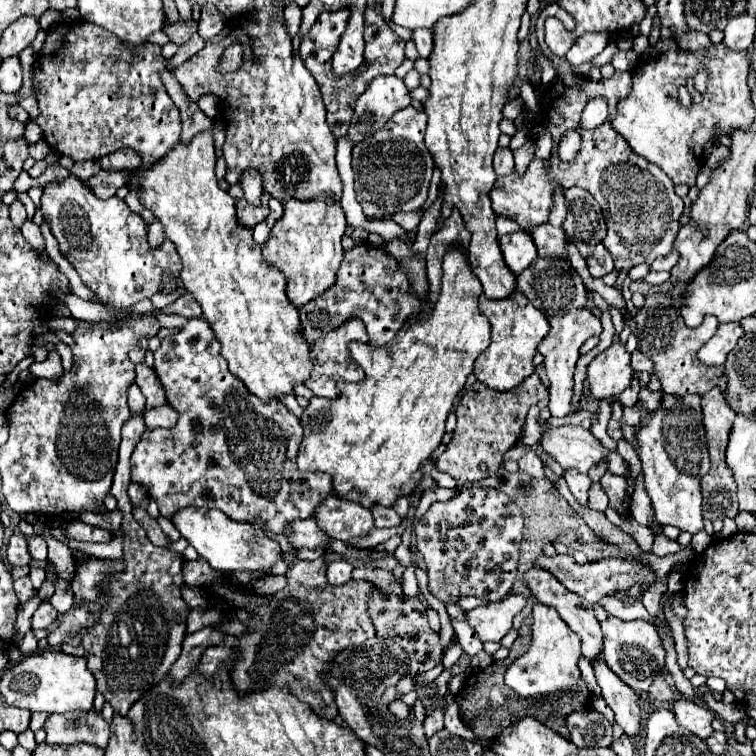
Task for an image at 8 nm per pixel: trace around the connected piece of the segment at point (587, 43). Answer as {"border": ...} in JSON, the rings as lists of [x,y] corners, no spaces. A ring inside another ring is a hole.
{"border":[[[592,32],[584,34],[568,50],[566,60],[572,66],[582,66],[582,64],[590,62],[594,56],[598,56],[604,50],[606,44],[608,44],[608,34],[606,32],[602,32],[602,34],[592,34]]]}

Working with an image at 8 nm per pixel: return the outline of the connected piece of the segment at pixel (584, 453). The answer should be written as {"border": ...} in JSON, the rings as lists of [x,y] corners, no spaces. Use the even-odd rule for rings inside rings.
{"border":[[[540,424],[544,432],[542,446],[552,458],[564,468],[576,468],[578,472],[586,474],[592,466],[606,462],[608,470],[612,474],[626,476],[628,474],[628,462],[622,460],[622,456],[616,450],[606,450],[600,440],[596,440],[590,430],[582,426],[560,426],[560,428],[548,428],[546,424]]]}

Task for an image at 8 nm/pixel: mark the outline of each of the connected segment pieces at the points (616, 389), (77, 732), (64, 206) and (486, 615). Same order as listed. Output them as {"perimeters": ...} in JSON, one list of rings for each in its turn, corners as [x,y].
{"perimeters":[[[[618,340],[588,364],[586,380],[590,382],[592,398],[610,398],[622,394],[630,386],[632,376],[630,354]]],[[[96,710],[50,714],[44,730],[48,744],[88,742],[98,748],[106,748],[110,738],[110,726]]],[[[68,176],[68,178],[64,178],[64,182],[52,182],[52,184],[44,186],[40,210],[46,218],[46,222],[50,224],[52,234],[56,236],[56,240],[60,244],[60,252],[72,262],[72,266],[80,274],[82,282],[100,296],[100,302],[116,306],[120,310],[120,318],[126,316],[124,310],[128,306],[136,304],[142,298],[150,298],[160,290],[164,272],[170,272],[174,278],[178,278],[180,256],[176,254],[176,246],[172,246],[172,242],[164,240],[160,248],[152,248],[148,244],[148,224],[144,222],[144,218],[140,214],[132,212],[128,208],[128,204],[124,200],[120,200],[118,196],[100,200],[100,198],[96,198],[96,194],[92,194],[92,190],[88,190],[84,180],[80,180],[76,176]]],[[[508,594],[500,602],[488,602],[466,612],[466,622],[482,642],[500,642],[512,628],[512,618],[526,606],[522,594]]]]}

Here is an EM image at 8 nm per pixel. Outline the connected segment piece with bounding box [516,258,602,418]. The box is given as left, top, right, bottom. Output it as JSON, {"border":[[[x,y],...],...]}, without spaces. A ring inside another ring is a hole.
{"border":[[[538,258],[530,268],[526,268],[516,278],[516,284],[518,284],[518,290],[522,290],[522,294],[530,300],[530,304],[540,308],[550,322],[550,332],[540,342],[538,352],[544,354],[544,366],[550,380],[548,410],[552,416],[564,418],[572,412],[574,366],[580,356],[578,350],[590,336],[600,336],[602,332],[600,318],[596,318],[586,308],[586,286],[582,278],[568,262],[560,258]]]}

